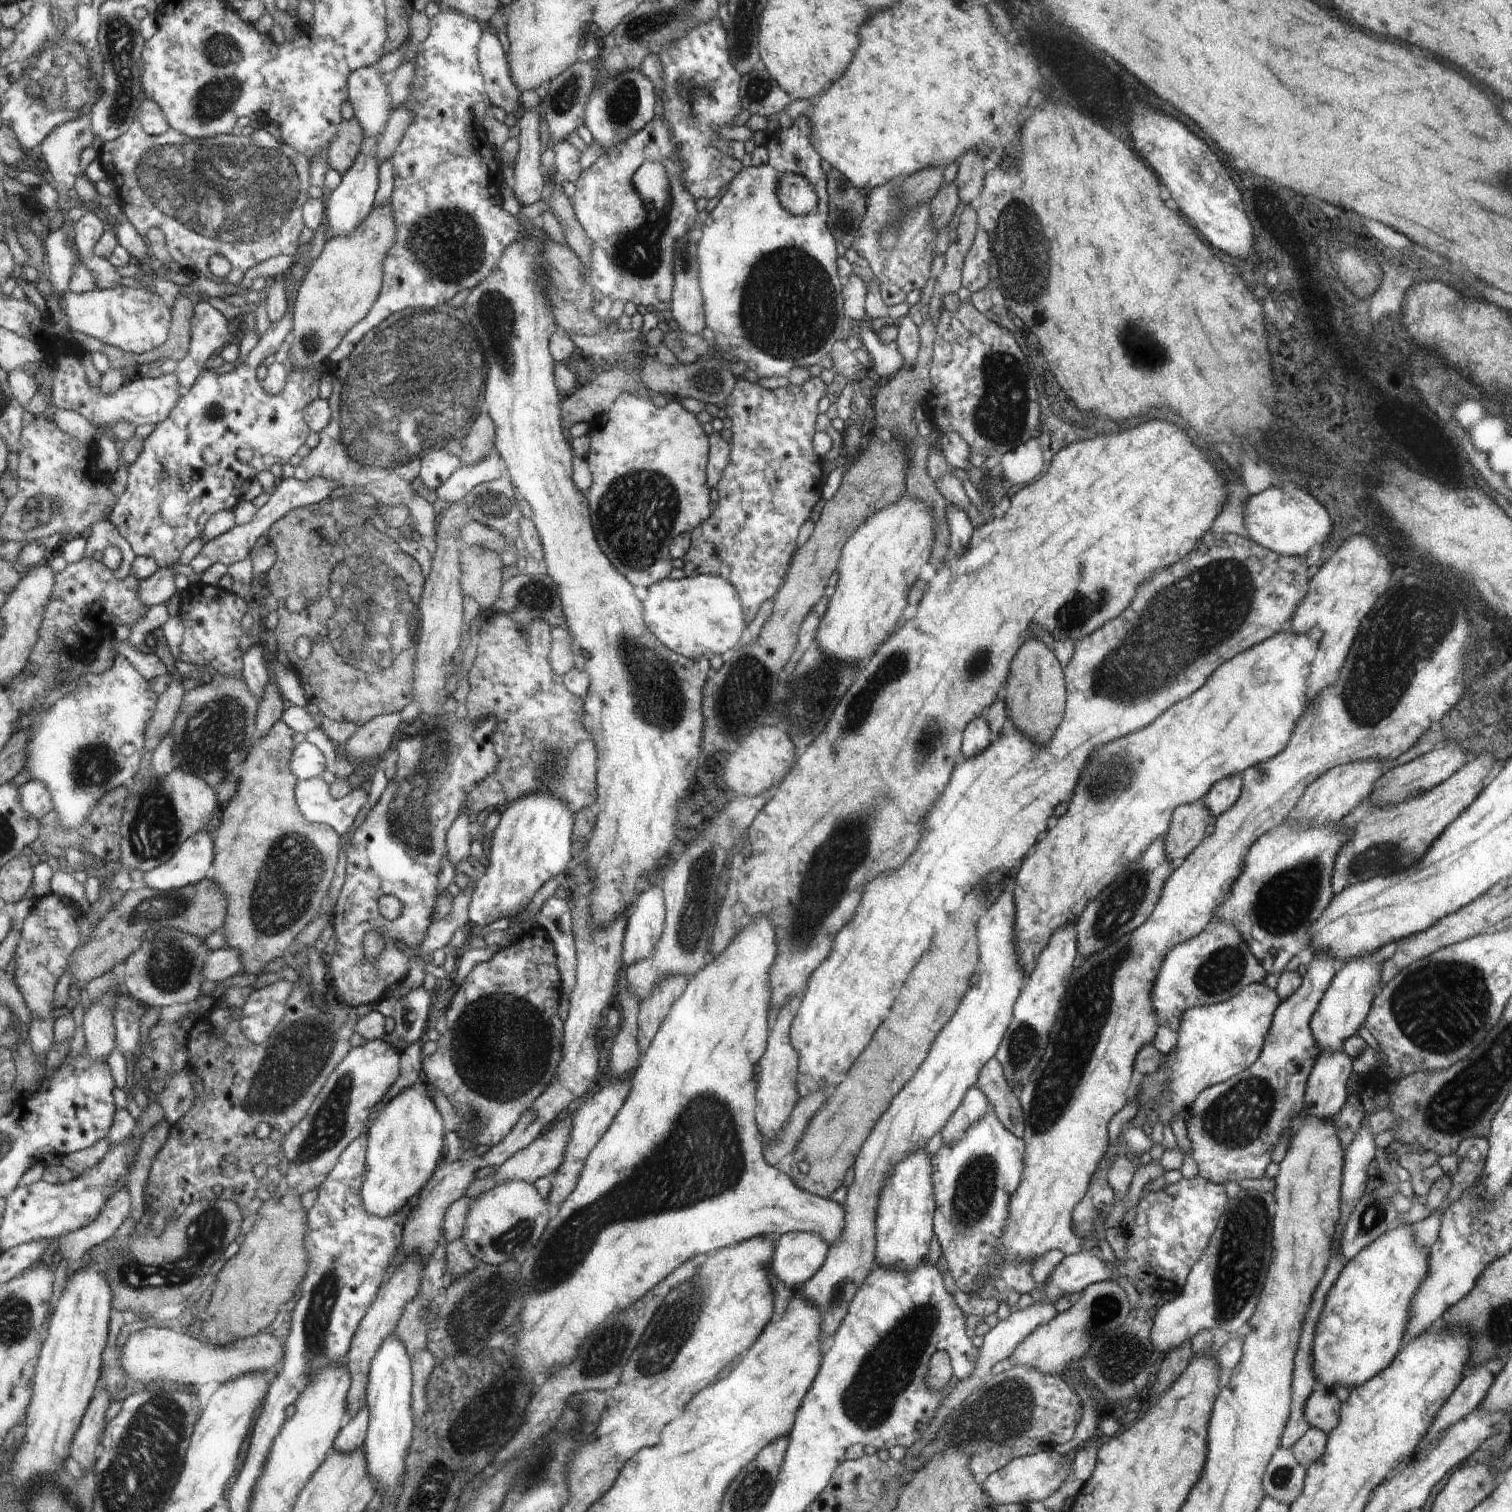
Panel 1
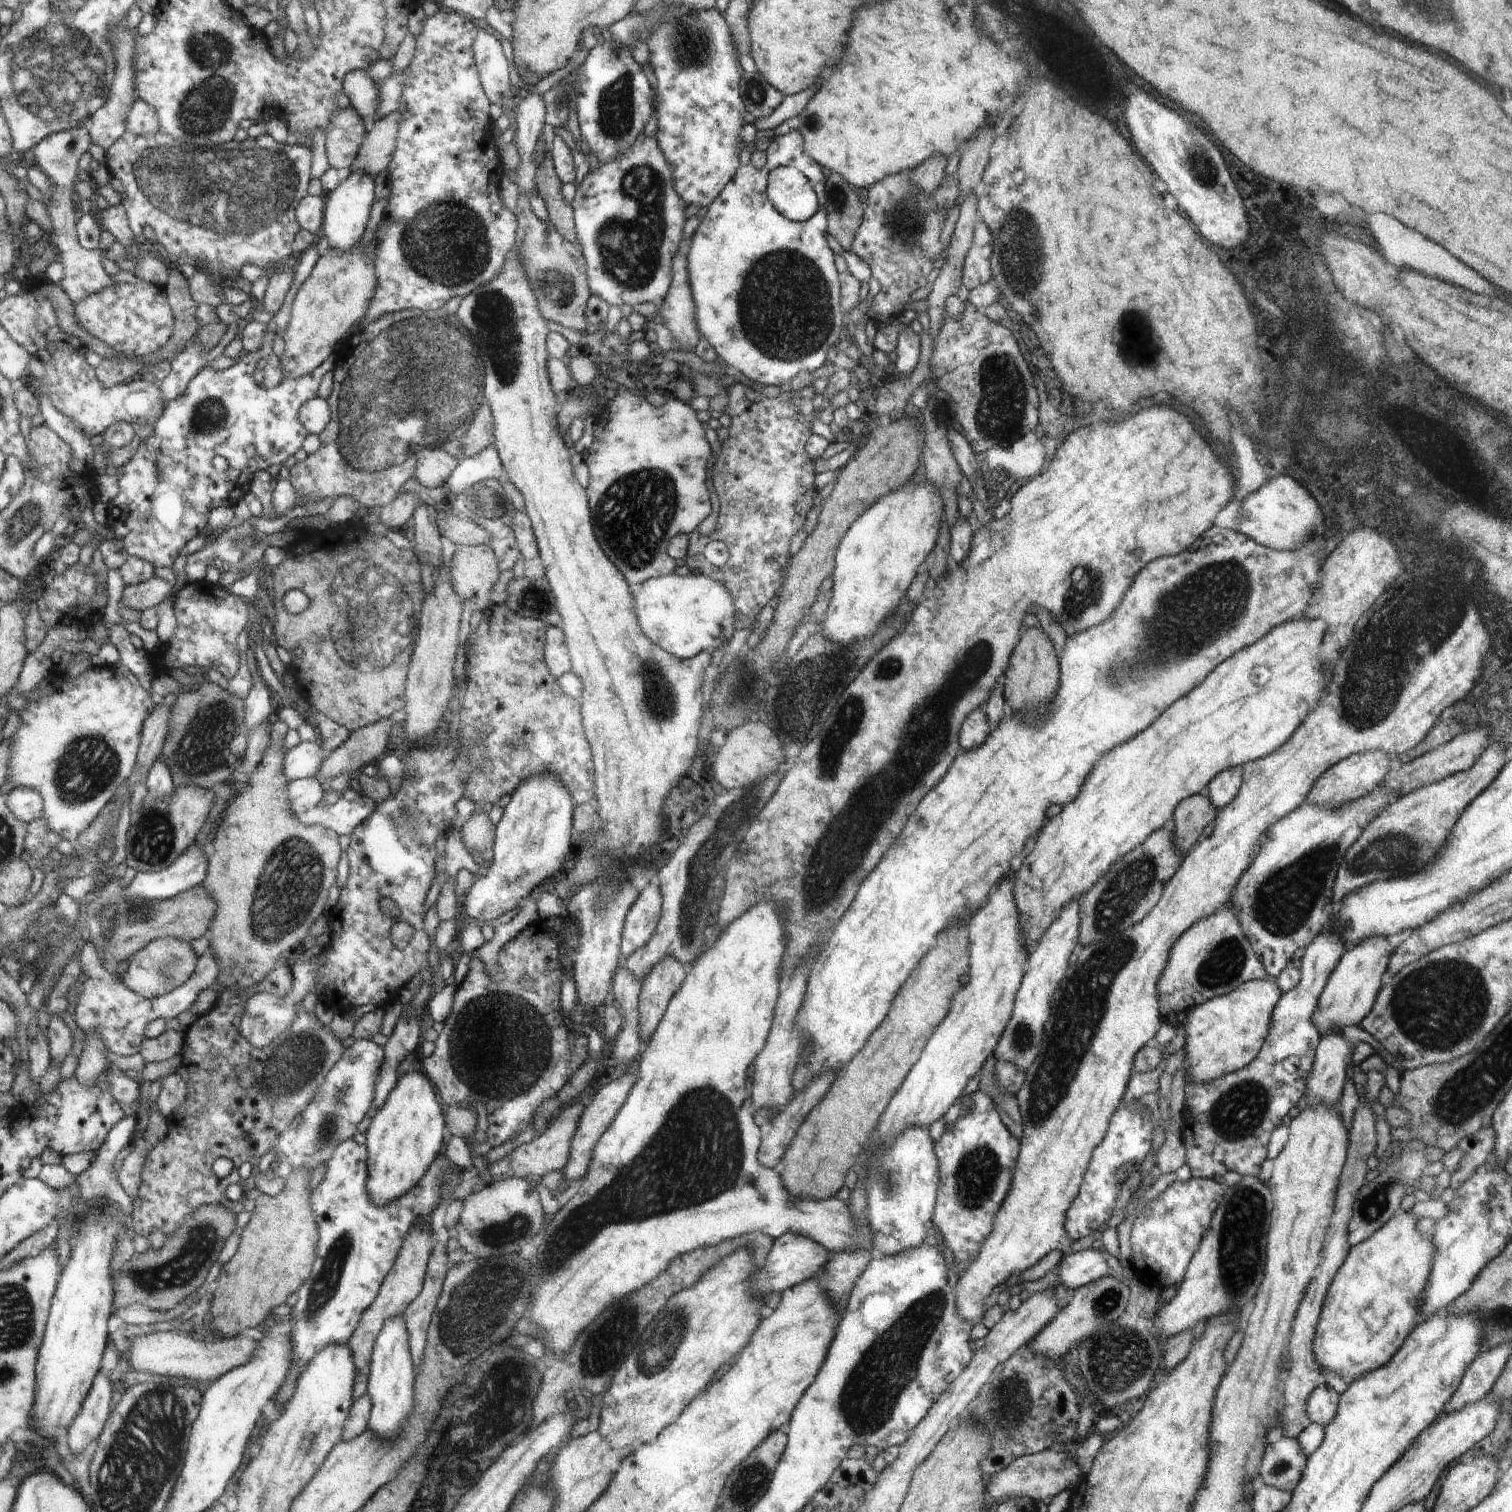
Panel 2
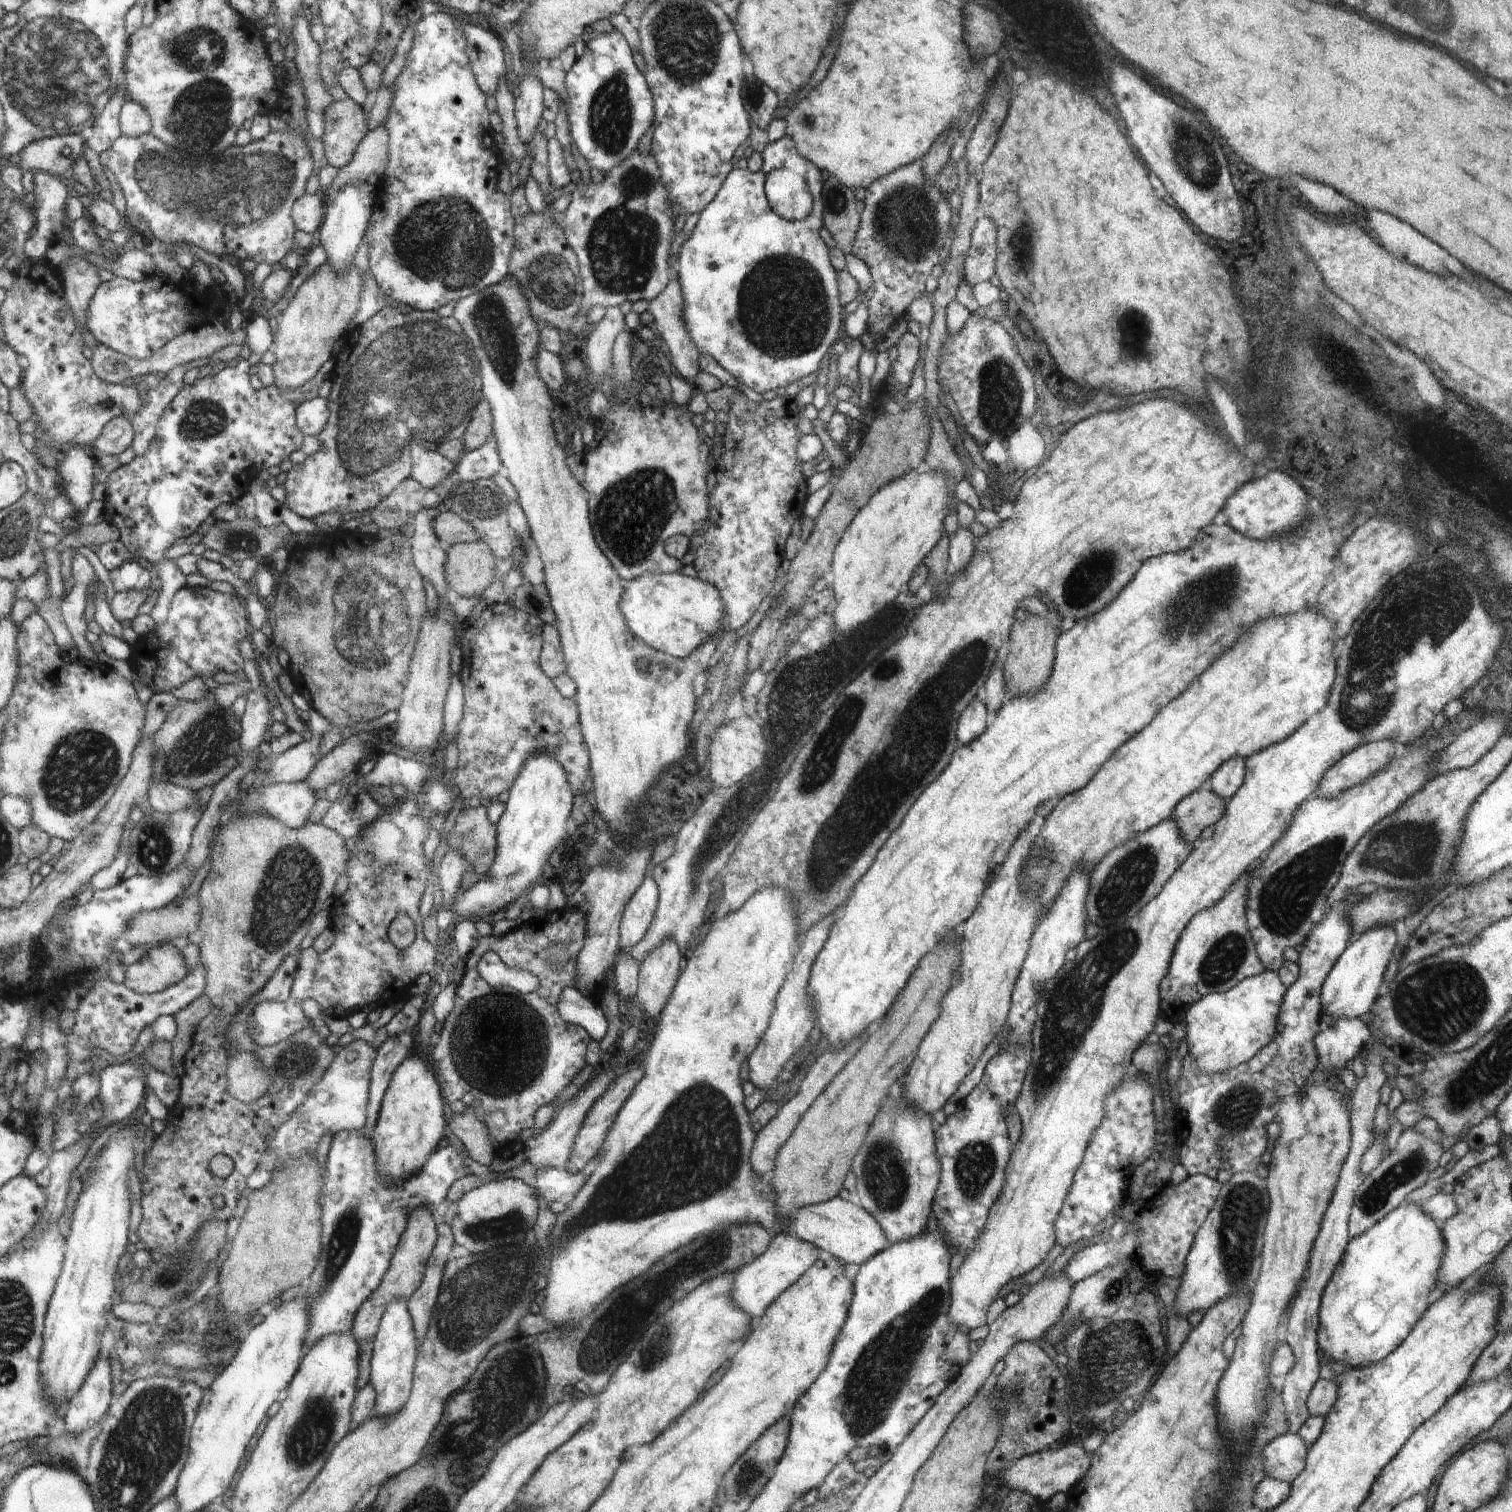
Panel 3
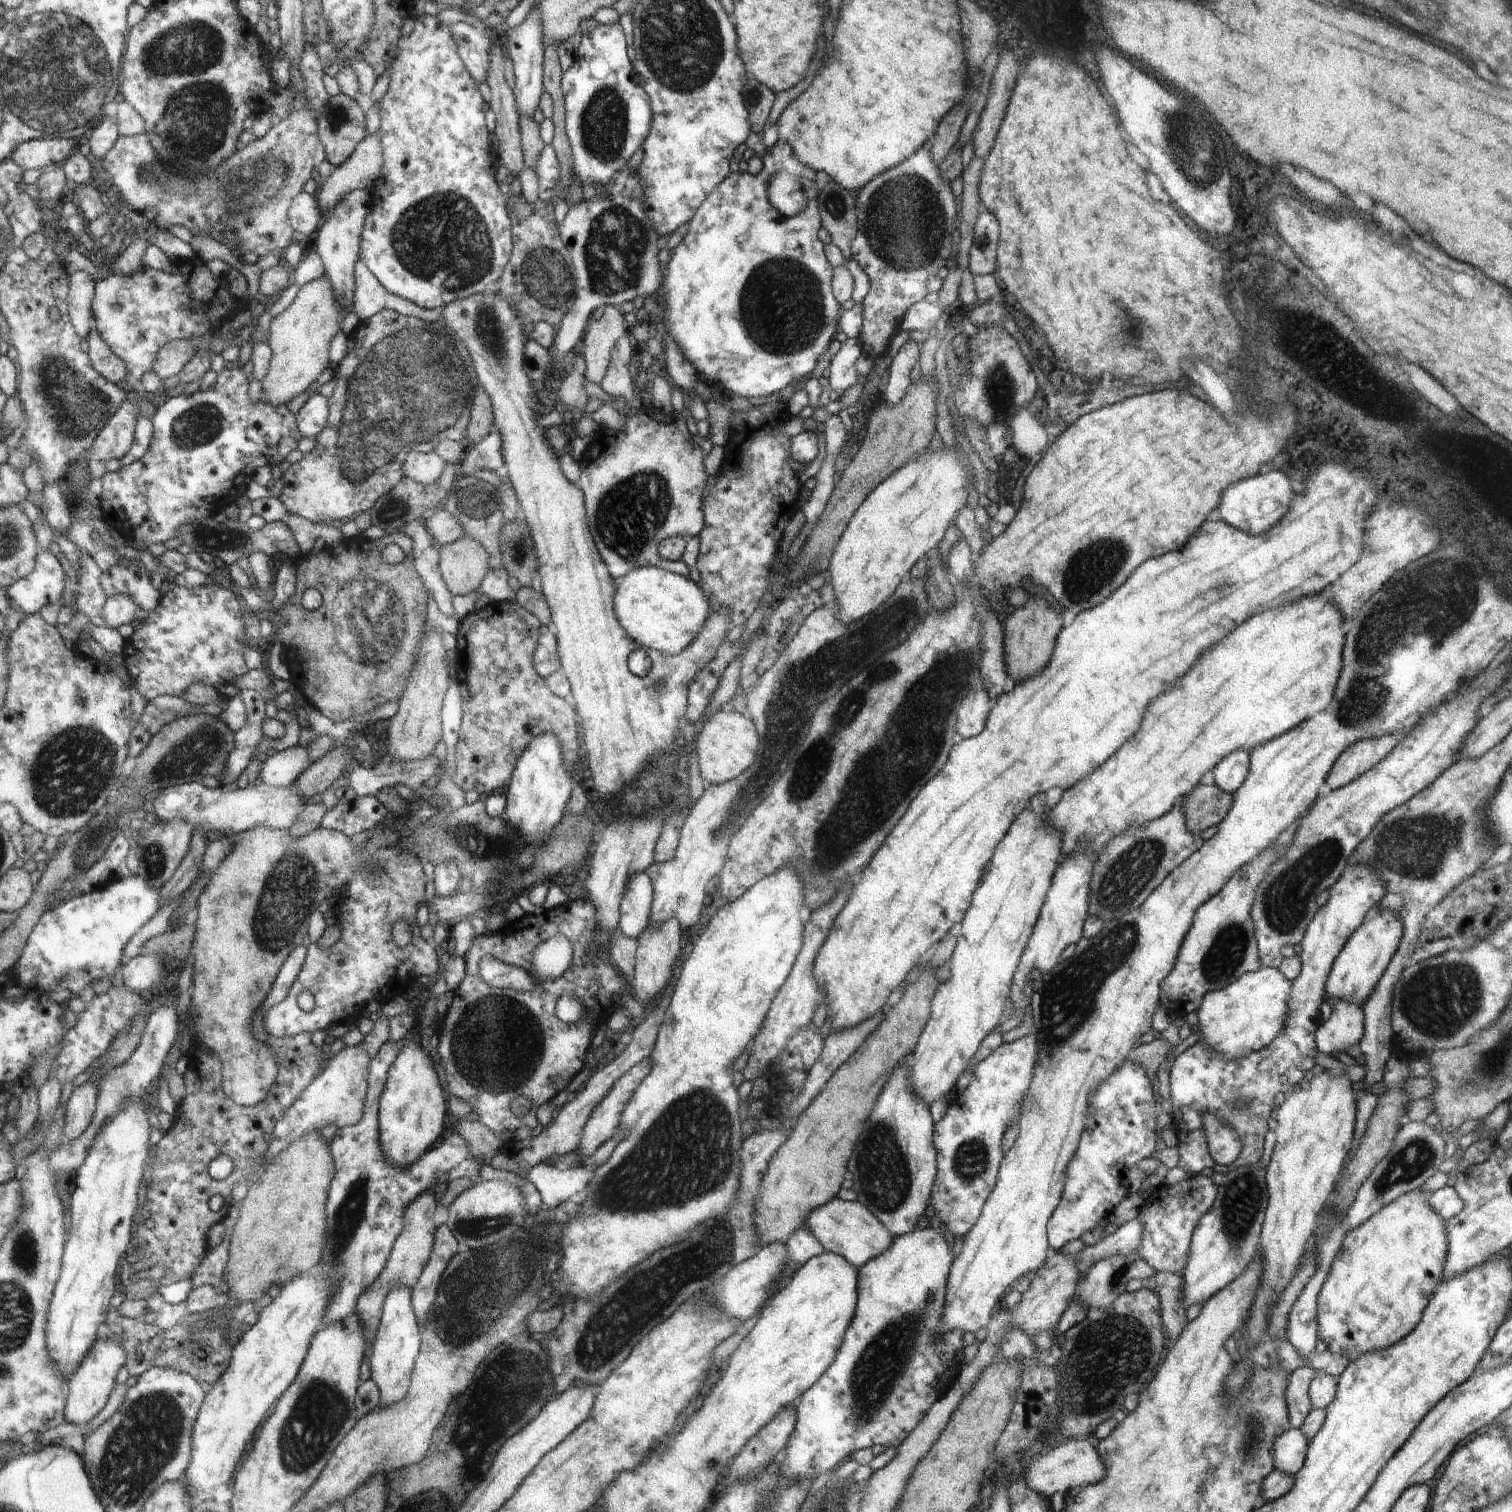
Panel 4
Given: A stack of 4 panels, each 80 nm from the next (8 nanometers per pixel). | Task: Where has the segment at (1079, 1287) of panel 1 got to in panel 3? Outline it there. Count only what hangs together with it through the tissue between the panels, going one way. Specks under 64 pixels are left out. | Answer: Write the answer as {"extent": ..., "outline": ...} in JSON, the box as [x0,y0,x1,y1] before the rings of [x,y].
{"extent":[1062,1229,1138,1284],"outline":[[[1129,1229],[1122,1242],[1116,1242],[1112,1238],[1110,1241],[1100,1241],[1094,1246],[1079,1249],[1062,1272],[1076,1284],[1116,1263],[1117,1257],[1134,1254],[1136,1243],[1138,1243],[1136,1235]]]}

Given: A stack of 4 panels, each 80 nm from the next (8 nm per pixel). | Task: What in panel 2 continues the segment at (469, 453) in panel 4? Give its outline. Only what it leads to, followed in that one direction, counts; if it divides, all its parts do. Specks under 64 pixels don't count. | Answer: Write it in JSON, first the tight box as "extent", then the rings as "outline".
{"extent":[445,444,505,495],"outline":[[[492,444],[477,455],[463,456],[445,482],[448,493],[452,492],[457,495],[465,488],[470,488],[473,484],[486,480],[486,478],[500,478],[500,474],[505,473],[498,455]]]}

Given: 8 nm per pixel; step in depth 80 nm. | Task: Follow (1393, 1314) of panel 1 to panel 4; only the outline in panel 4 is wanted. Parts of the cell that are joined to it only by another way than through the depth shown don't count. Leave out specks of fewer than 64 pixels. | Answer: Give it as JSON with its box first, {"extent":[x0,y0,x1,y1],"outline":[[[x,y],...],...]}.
{"extent":[1317,1191,1448,1360],"outline":[[[1410,1191],[1382,1207],[1364,1224],[1347,1231],[1317,1298],[1317,1335],[1333,1353],[1346,1350],[1349,1360],[1389,1349],[1420,1322],[1431,1296],[1444,1279],[1448,1252],[1445,1221],[1429,1205],[1429,1193]]]}

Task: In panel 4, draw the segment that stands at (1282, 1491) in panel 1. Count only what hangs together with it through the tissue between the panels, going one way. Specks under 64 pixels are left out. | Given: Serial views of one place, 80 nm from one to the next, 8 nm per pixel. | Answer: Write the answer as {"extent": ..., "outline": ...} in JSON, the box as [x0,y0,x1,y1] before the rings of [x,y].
{"extent":[1272,1429,1309,1476],"outline":[[[1300,1429],[1284,1431],[1272,1445],[1275,1468],[1294,1476],[1304,1464],[1308,1445],[1309,1440]]]}

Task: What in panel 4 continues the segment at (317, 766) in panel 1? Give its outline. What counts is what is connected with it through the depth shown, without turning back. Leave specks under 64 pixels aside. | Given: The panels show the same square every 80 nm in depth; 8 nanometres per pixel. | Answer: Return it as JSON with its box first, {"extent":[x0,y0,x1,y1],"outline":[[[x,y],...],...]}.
{"extent":[259,744,310,787],"outline":[[[297,744],[279,750],[272,756],[263,758],[259,781],[275,787],[294,785],[310,764],[308,746]]]}

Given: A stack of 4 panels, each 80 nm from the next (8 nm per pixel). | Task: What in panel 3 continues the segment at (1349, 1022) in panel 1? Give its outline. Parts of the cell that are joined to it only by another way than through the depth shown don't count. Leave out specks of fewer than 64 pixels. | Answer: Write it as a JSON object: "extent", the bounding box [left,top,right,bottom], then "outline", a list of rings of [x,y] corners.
{"extent":[1321,927,1396,1023],"outline":[[[1376,927],[1351,939],[1328,973],[1321,988],[1324,1023],[1338,1020],[1340,1017],[1365,1018],[1383,991],[1380,984],[1390,964],[1396,941],[1394,927]]]}

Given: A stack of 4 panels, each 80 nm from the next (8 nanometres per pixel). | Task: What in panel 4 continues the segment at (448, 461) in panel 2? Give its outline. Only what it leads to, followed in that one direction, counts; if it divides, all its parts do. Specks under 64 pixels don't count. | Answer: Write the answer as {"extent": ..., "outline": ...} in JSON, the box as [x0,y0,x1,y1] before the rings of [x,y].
{"extent":[406,451,448,484],"outline":[[[414,451],[406,457],[406,476],[422,484],[430,484],[440,478],[448,463],[436,452]]]}

